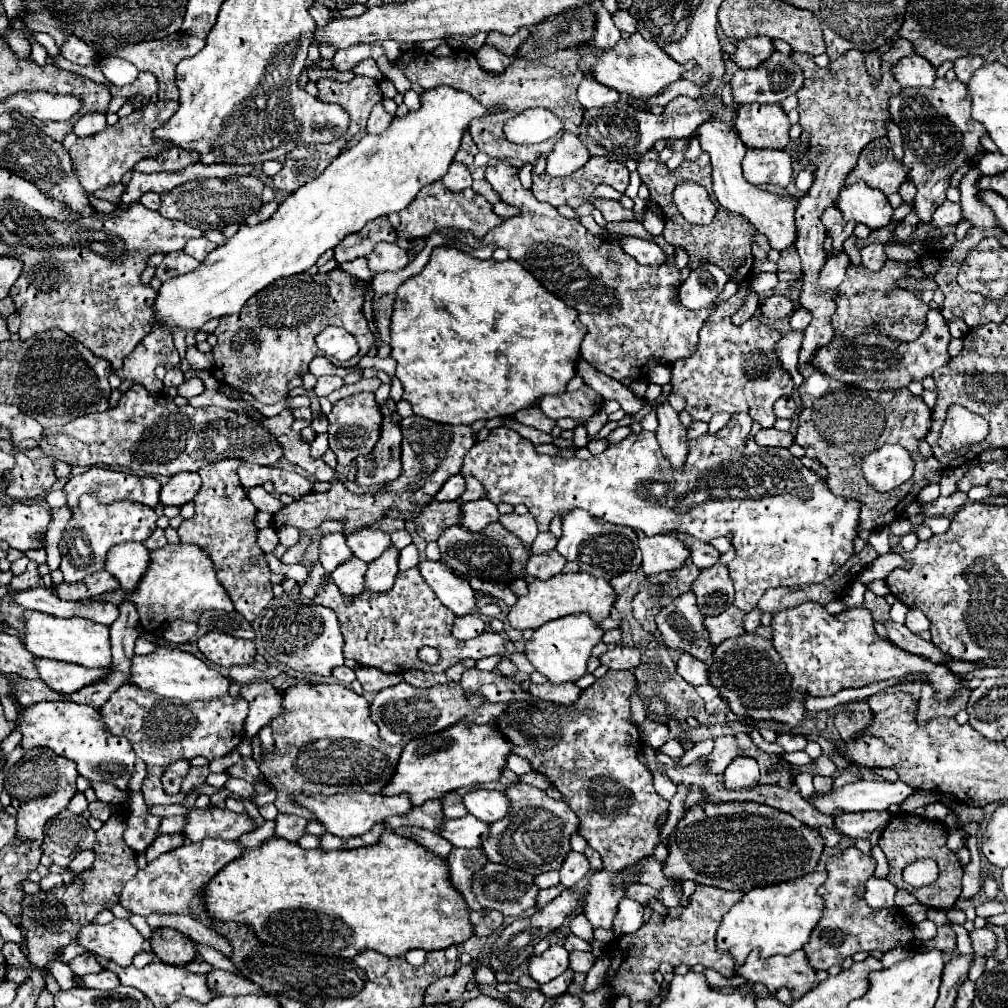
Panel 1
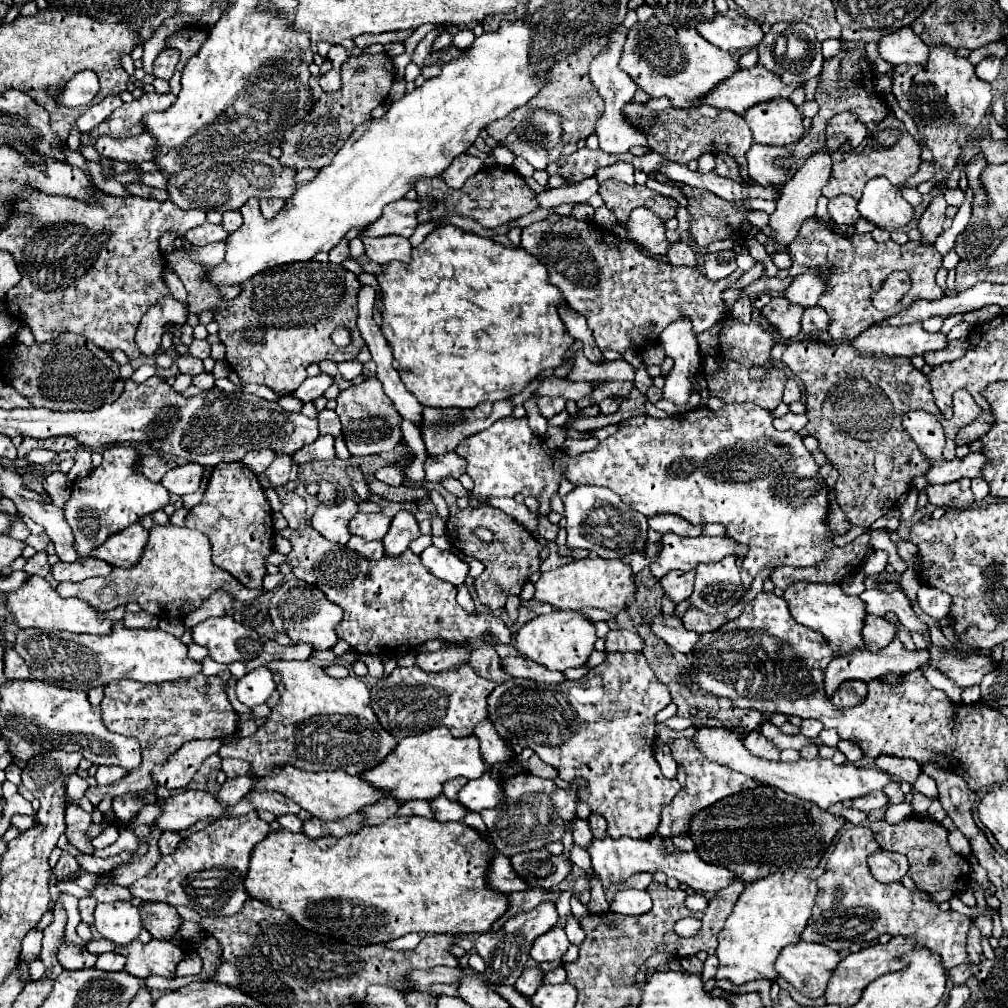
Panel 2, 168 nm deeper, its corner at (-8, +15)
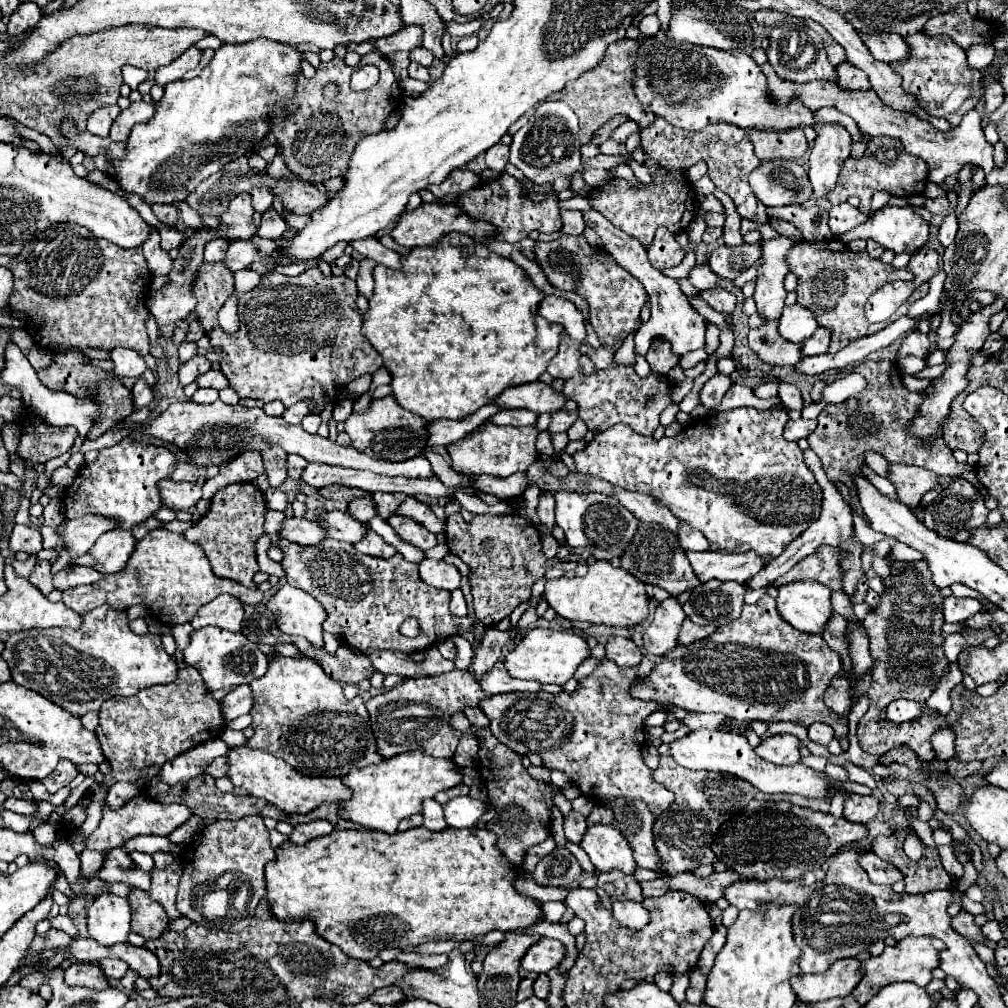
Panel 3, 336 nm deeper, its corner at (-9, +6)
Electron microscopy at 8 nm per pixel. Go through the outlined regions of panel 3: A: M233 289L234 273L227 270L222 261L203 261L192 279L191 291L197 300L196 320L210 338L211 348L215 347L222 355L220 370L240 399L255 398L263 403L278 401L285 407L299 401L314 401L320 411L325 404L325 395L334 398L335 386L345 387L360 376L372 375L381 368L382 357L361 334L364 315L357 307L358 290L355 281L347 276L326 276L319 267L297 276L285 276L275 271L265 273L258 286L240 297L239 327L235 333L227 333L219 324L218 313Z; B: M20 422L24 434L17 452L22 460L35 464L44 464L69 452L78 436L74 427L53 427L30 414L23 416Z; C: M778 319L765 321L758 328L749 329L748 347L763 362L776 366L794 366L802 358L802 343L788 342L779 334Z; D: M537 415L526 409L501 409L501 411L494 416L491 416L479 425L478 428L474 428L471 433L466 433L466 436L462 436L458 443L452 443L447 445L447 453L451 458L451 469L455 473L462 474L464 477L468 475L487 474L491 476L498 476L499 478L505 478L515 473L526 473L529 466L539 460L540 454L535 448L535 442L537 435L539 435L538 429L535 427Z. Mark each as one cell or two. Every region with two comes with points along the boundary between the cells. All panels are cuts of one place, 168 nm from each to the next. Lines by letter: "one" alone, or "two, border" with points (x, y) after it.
A: one
B: one
C: one
D: two, border (533, 425), (515, 426), (487, 423), (481, 429), (478, 429), (458, 443)

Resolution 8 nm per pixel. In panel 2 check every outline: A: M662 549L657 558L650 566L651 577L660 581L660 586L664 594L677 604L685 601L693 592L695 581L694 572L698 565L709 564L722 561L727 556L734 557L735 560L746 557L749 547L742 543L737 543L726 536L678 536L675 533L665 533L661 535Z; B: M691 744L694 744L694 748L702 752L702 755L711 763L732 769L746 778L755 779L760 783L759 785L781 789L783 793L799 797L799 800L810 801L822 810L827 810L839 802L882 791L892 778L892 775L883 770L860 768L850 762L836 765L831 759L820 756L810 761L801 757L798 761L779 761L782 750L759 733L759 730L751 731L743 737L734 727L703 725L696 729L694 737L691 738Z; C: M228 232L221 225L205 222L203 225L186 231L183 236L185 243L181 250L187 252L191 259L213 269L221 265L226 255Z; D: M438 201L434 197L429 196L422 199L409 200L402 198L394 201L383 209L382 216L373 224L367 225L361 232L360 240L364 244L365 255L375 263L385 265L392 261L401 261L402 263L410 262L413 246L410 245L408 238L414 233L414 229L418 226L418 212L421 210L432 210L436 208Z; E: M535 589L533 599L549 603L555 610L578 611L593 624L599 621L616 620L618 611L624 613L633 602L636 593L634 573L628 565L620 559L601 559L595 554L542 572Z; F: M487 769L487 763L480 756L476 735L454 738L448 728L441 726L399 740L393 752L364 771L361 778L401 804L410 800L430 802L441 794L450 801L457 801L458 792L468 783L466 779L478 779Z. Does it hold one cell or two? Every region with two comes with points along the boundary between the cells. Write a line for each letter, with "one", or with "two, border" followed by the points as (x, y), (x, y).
A: two, border (693, 571), (673, 569), (659, 580)
B: two, border (744, 737), (743, 744), (751, 752), (766, 759), (778, 760)
C: two, border (225, 240), (209, 242), (203, 246), (185, 244)
D: two, border (361, 236), (397, 235), (407, 239)
E: two, border (578, 611), (582, 607), (592, 607), (607, 611), (616, 617)
F: two, border (466, 778), (456, 776), (447, 780), (441, 786), (443, 793)

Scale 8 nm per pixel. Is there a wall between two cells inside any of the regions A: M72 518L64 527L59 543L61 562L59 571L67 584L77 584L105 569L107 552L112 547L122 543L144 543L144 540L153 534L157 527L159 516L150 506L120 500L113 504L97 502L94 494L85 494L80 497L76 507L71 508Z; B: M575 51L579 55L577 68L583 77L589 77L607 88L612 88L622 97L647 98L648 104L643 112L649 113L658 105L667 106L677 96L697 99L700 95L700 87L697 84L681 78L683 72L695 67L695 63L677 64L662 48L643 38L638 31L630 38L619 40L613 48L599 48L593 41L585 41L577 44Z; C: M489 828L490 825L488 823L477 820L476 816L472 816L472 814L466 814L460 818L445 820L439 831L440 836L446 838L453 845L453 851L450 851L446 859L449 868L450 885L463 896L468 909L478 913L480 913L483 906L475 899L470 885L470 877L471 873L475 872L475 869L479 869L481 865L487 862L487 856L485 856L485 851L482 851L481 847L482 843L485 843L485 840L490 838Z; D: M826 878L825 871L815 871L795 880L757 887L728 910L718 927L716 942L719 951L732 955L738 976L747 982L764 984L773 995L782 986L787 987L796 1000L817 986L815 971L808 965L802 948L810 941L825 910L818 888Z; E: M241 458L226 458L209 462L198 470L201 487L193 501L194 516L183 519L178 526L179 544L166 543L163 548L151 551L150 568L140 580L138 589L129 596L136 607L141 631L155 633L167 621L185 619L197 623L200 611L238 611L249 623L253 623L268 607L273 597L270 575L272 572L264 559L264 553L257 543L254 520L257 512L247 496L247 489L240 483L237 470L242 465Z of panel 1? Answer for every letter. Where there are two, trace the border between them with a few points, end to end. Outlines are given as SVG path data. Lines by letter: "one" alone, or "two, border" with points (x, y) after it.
A: one
B: two, border (681, 78), (671, 82), (648, 99)
C: two, border (453, 847), (467, 848), (480, 848)
D: two, border (801, 949), (797, 949), (788, 955), (774, 954), (764, 957), (755, 948), (736, 969)
E: two, border (180, 542), (195, 543), (207, 554), (215, 569), (216, 577), (231, 599), (235, 610)

